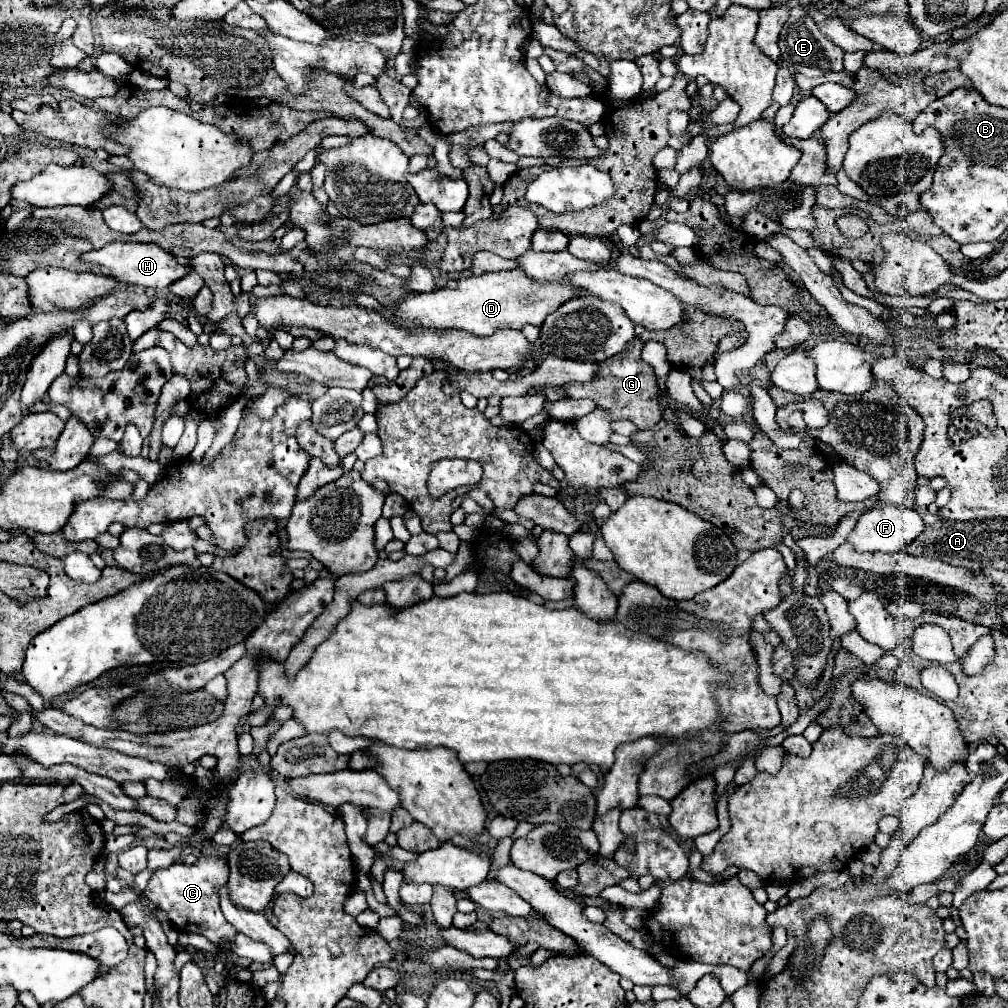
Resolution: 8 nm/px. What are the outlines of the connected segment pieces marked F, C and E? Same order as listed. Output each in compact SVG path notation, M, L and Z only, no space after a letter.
M878 505L858 517L854 531L848 541L858 551L882 551L882 553L898 553L908 543L912 543L924 531L924 521L920 513L912 507L894 507L894 505Z
M200 857L196 865L170 865L166 869L156 869L148 881L144 895L168 915L170 923L184 933L200 933L212 943L224 943L224 915L218 907L218 895L214 887L222 885L228 877L226 859Z
M800 6L791 10L788 21L782 27L778 45L780 45L780 51L782 51L780 63L784 63L784 67L788 67L792 71L804 73L806 77L818 77L818 75L824 75L824 73L830 73L830 71L842 71L844 51L822 35L822 31L812 21L812 17Z

